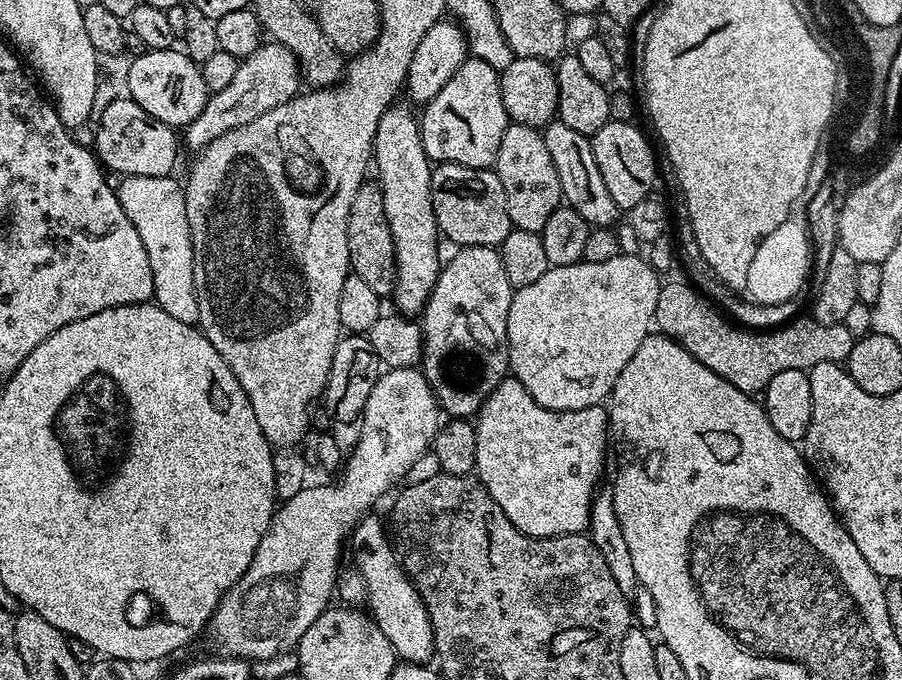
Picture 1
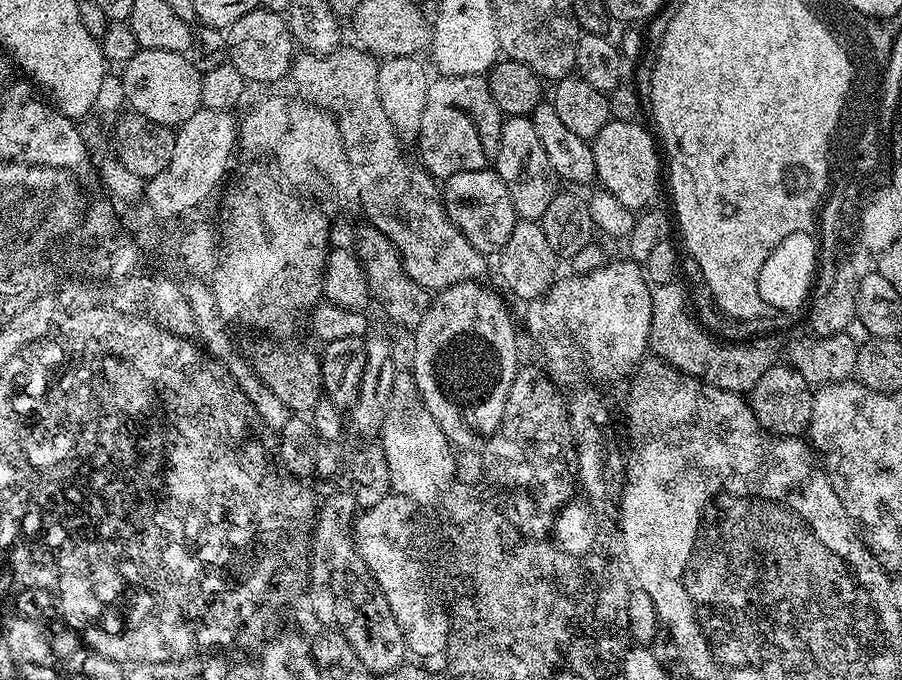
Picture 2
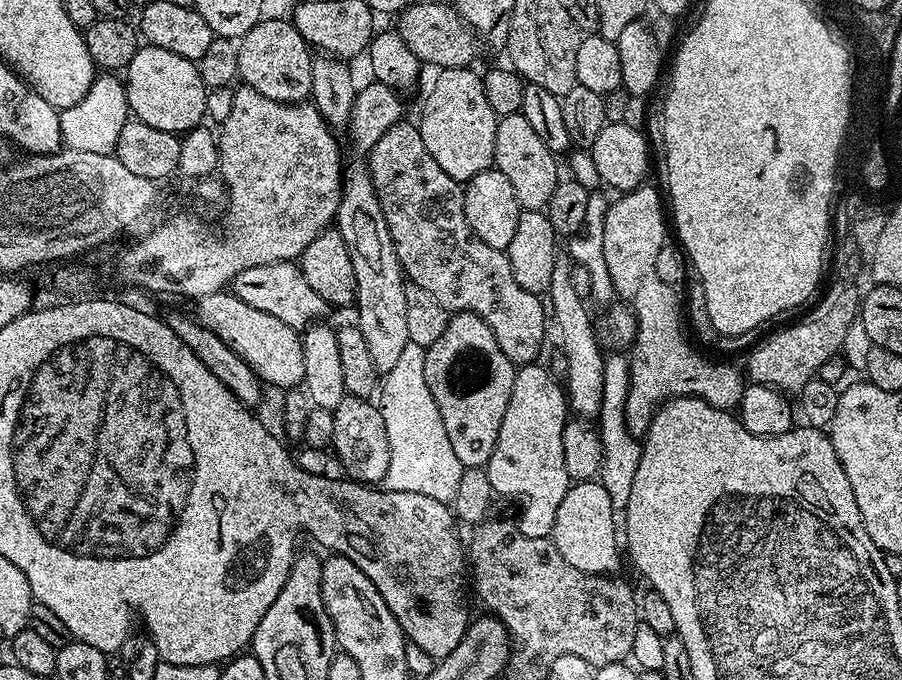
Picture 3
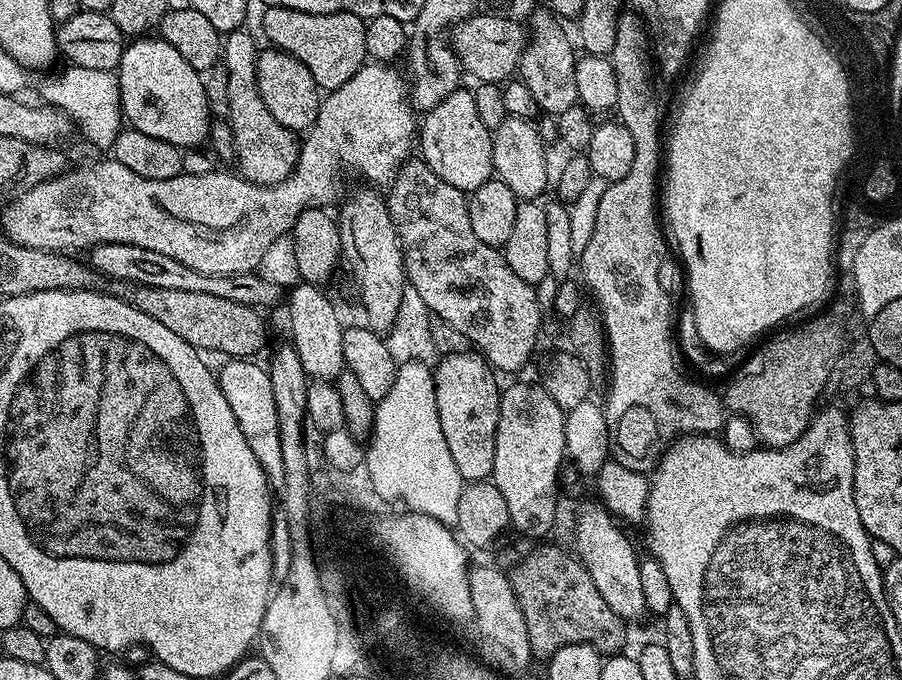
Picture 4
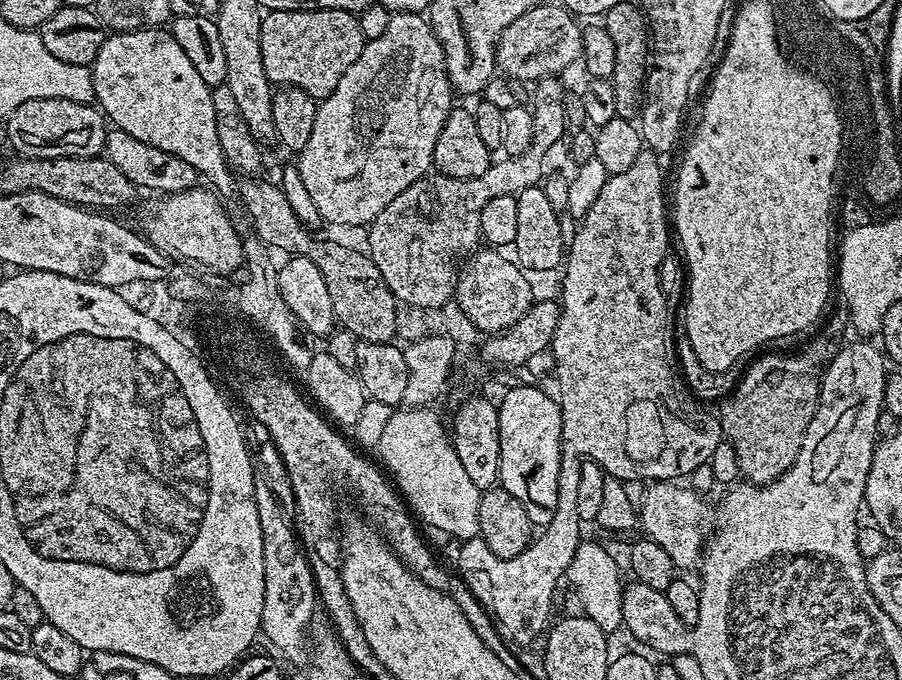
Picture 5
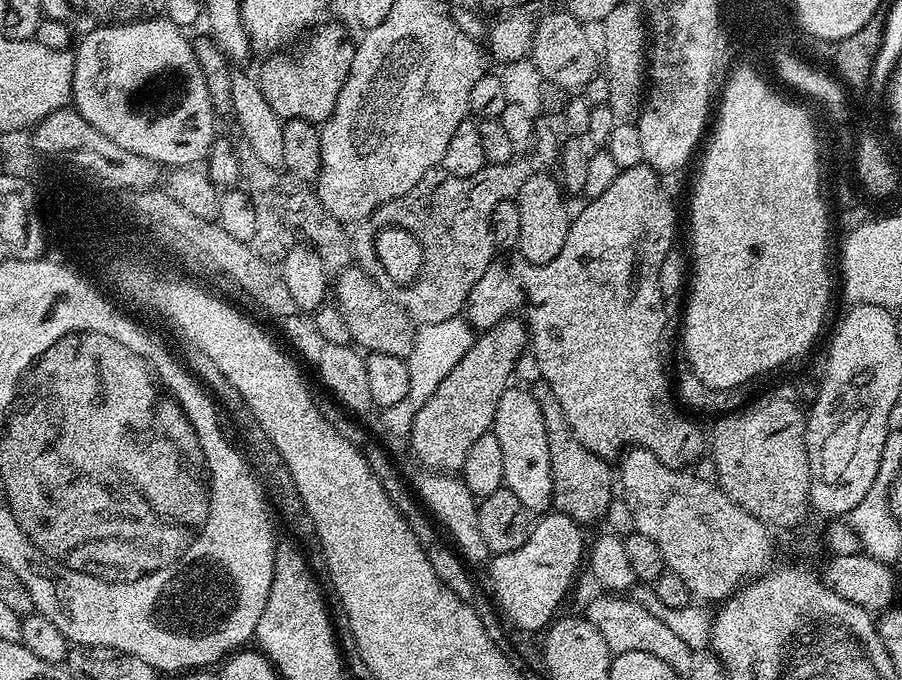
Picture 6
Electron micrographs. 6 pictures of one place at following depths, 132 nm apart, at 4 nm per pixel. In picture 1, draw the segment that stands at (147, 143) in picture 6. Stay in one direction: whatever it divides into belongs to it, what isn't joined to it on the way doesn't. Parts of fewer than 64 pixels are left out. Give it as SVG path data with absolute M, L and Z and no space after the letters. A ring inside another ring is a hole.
M175 47L166 50L147 50L131 61L128 68L127 95L146 114L158 118L158 122L166 122L171 128L183 130L188 127L206 106L209 98L206 82L202 82L200 65L195 64L187 54Z

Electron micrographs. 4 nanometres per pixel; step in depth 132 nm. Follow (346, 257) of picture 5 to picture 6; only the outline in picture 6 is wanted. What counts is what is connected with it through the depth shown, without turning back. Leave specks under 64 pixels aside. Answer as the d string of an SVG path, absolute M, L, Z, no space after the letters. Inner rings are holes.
M349 266L334 276L334 303L342 314L352 335L352 344L365 353L394 354L394 358L406 358L414 346L417 325L409 318L403 308L396 305L380 280L370 278L366 270Z

